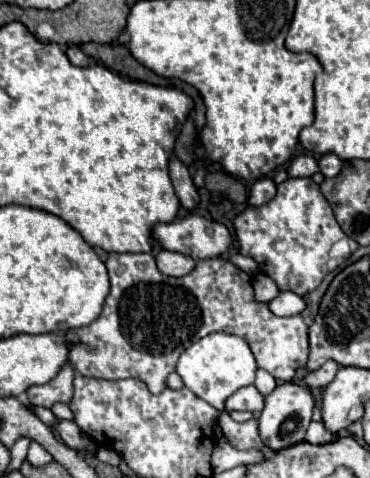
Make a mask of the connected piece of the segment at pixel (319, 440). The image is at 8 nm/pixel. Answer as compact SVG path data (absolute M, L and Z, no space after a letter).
M312 422L308 432L306 432L306 440L312 444L326 444L332 438L334 436L330 434L330 430L326 430L326 426L322 426L322 422Z

